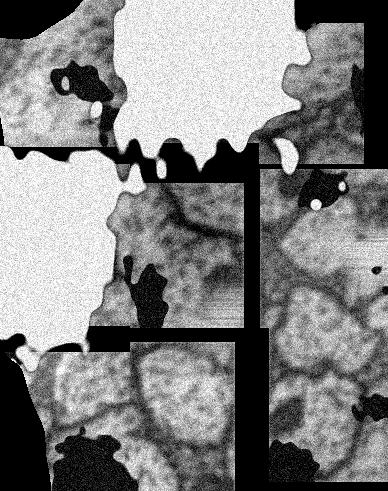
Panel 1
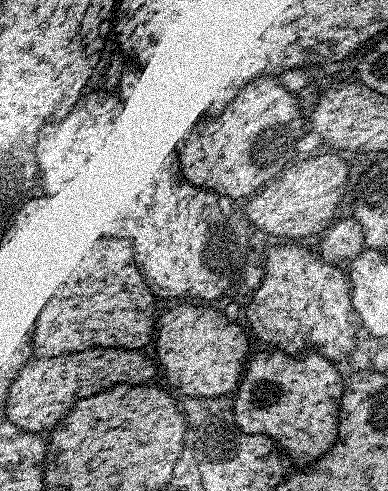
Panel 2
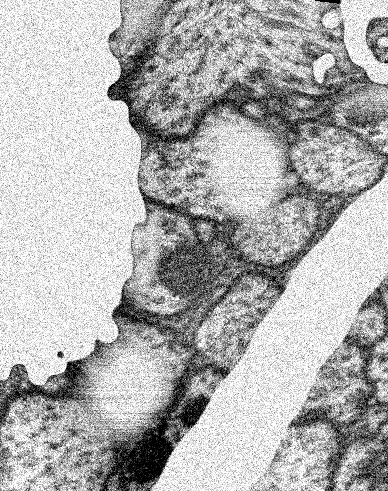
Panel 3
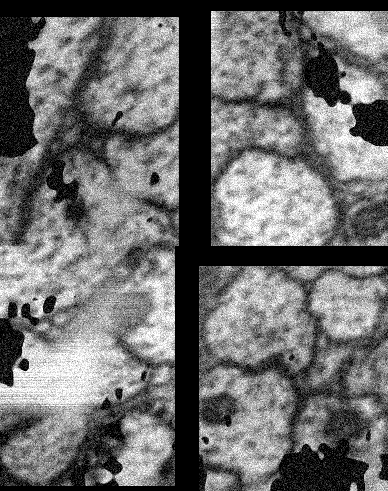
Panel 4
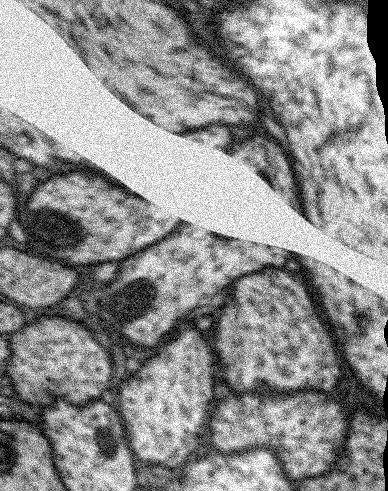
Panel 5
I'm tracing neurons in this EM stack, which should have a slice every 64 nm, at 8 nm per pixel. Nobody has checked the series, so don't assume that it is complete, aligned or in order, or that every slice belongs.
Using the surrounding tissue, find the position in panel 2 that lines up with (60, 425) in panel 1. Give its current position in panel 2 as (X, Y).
(41, 351)

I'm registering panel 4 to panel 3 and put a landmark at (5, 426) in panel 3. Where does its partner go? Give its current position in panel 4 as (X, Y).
(226, 176)

